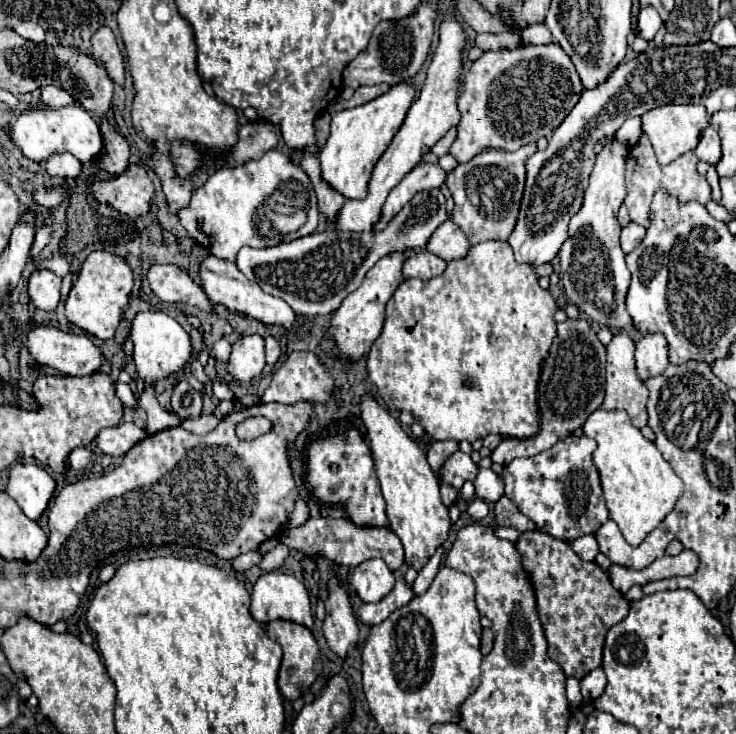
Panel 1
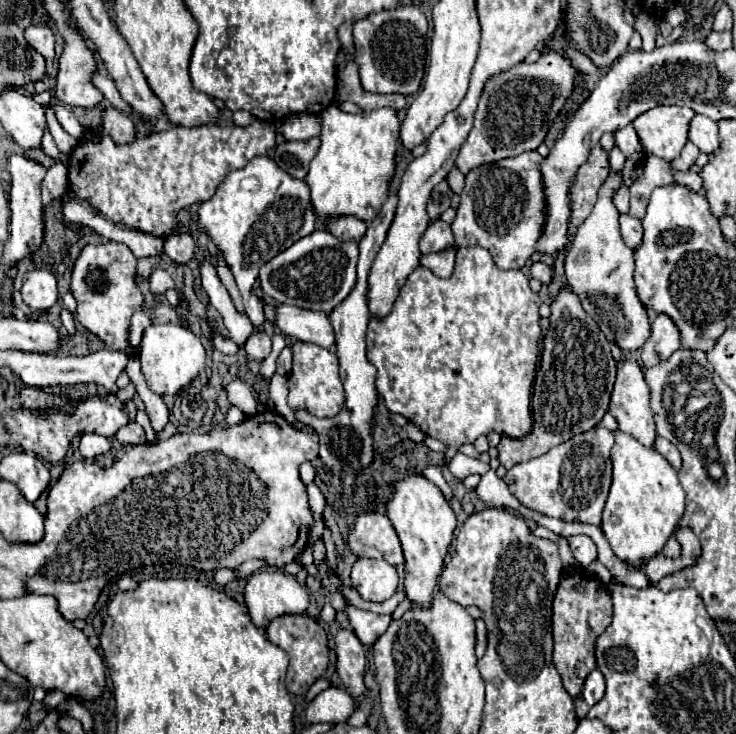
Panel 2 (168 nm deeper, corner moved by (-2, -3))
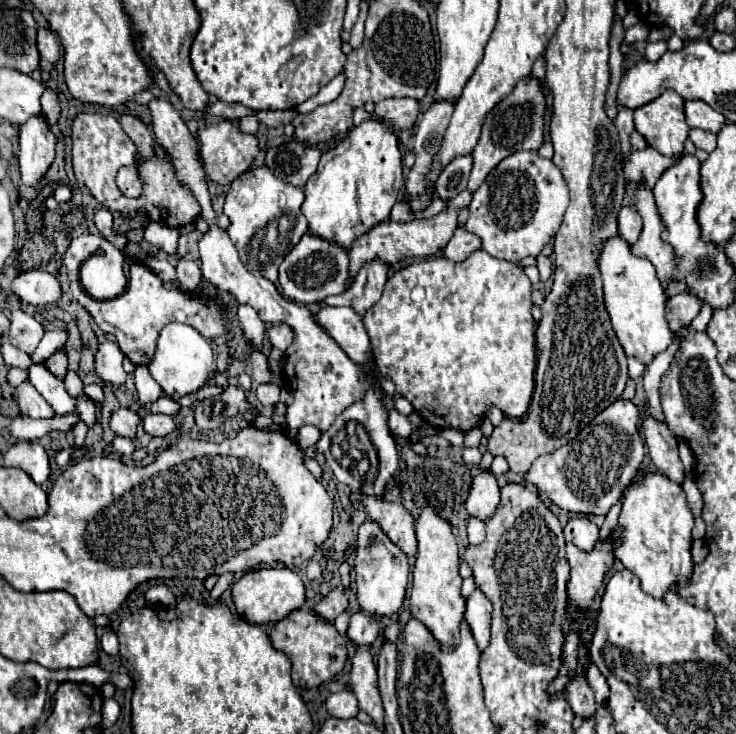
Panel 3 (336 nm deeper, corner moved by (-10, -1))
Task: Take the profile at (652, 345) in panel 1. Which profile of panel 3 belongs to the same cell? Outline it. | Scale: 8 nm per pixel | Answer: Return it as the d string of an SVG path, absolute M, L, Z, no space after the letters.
M684 290L678 296L672 296L666 304L666 318L668 318L668 326L674 334L680 334L680 330L684 326L690 326L690 322L698 316L700 312L700 300L696 300L694 296L688 294L688 290Z

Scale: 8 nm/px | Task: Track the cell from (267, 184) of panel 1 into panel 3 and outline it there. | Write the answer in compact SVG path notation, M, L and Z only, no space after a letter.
M268 166L246 170L232 182L226 194L224 214L230 218L230 240L240 252L240 260L250 274L276 282L280 260L308 232L308 220L302 214L302 204L304 190L276 178Z

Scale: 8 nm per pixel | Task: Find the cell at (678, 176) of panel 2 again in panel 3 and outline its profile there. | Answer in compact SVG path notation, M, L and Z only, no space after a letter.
M652 146L644 148L644 150L636 150L628 164L624 164L624 176L634 184L640 182L640 178L644 178L644 186L654 188L654 184L658 182L660 174L664 174L664 170L668 170L668 166L672 166L672 162L676 162L676 158L682 156L662 156L660 152L656 152Z

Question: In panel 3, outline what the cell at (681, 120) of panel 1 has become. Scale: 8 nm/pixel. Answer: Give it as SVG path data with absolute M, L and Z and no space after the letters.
M666 90L656 100L634 112L636 130L664 156L678 156L684 150L690 126L684 118L684 98Z

